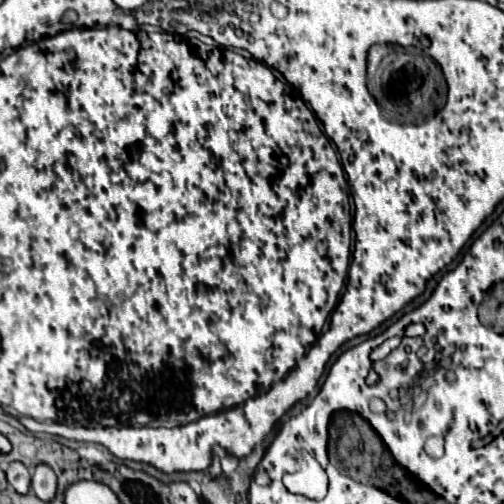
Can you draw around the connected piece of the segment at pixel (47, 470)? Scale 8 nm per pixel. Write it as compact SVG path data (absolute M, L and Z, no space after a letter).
M40 464L36 466L34 474L32 474L32 490L34 494L44 500L44 502L52 502L56 496L56 474L52 472L50 466Z

